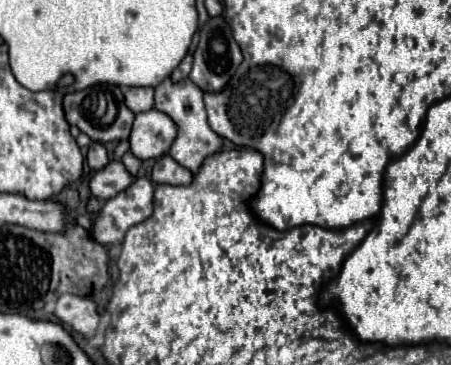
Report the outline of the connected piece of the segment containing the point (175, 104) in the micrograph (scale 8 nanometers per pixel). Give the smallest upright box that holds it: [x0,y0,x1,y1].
[154,77,224,173]

